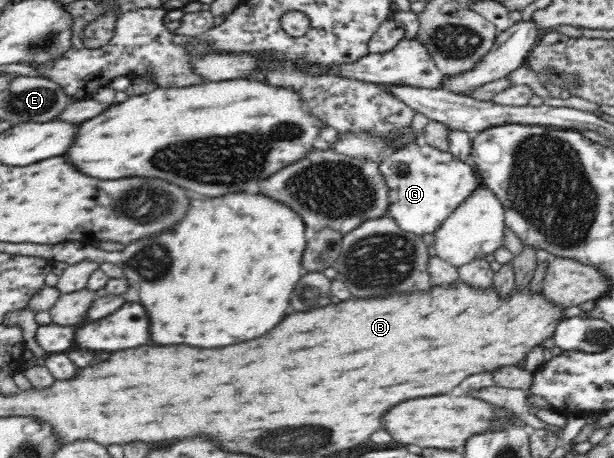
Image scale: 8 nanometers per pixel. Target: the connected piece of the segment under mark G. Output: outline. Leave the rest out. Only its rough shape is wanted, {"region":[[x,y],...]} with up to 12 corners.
{"region":[[423,142],[379,163],[387,215],[434,234],[481,184]]}

